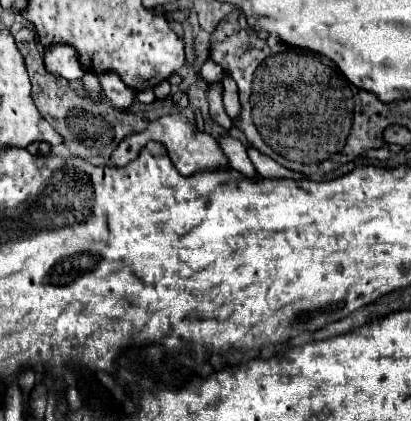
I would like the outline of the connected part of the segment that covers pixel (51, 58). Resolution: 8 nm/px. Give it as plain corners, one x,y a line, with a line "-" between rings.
57,44
57,46
51,46
47,50
47,54
45,54
45,70
49,74
61,76
65,80
75,80
75,78
79,80
79,78
83,78
87,74
81,68
77,52
67,44

